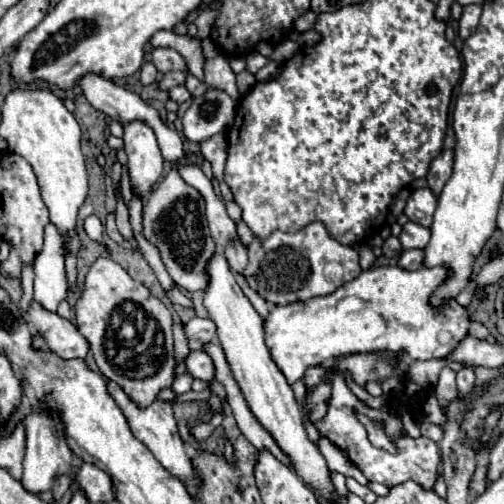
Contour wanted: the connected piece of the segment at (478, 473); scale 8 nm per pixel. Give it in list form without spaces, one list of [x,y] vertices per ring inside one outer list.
[[[477,466],[477,470],[475,470],[471,488],[473,488],[477,494],[483,494],[483,492],[487,490],[487,478],[485,478],[485,472],[487,472],[485,466]]]

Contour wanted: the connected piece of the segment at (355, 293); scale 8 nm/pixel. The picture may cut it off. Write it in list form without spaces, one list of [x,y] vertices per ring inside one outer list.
[[[373,266],[333,294],[287,306],[271,306],[263,322],[265,344],[271,358],[289,384],[303,380],[309,366],[355,352],[405,350],[413,360],[445,358],[459,340],[467,336],[469,328],[467,308],[459,306],[455,300],[439,308],[429,304],[429,296],[447,274],[449,272],[441,266],[419,268],[415,272],[401,270],[399,266]]]

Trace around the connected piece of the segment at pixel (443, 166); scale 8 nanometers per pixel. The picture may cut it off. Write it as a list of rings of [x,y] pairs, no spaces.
[[[443,148],[441,154],[435,160],[431,160],[431,166],[427,172],[427,182],[429,182],[429,188],[435,196],[441,194],[445,182],[449,180],[451,168],[453,168],[453,150]]]

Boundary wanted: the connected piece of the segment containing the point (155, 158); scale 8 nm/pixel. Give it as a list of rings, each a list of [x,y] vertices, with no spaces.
[[[131,122],[125,128],[125,154],[127,172],[131,180],[131,192],[137,198],[145,198],[163,172],[163,156],[159,152],[153,130],[143,122]]]

